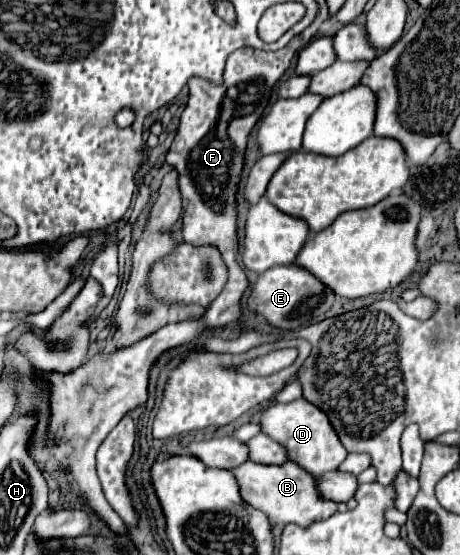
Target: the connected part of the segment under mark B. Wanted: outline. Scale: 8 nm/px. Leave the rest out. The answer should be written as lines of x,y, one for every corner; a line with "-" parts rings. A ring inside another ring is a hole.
248,461
248,463
240,463
230,471
238,479
238,487
244,503
256,507
258,511
264,511
272,527
288,525
288,523
308,527
310,523
328,519
338,511
336,503
328,503
318,495
316,479
292,461
286,461
284,465
258,465

